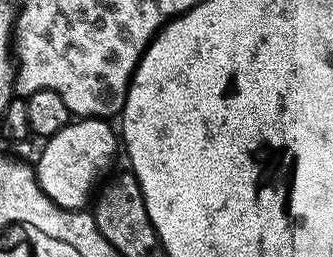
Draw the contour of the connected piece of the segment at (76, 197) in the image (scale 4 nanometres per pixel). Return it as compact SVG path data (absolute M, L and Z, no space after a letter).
M75 119L44 142L39 159L35 161L35 176L42 191L57 206L75 211L82 210L90 202L95 181L119 150L119 137L111 125L104 119Z

